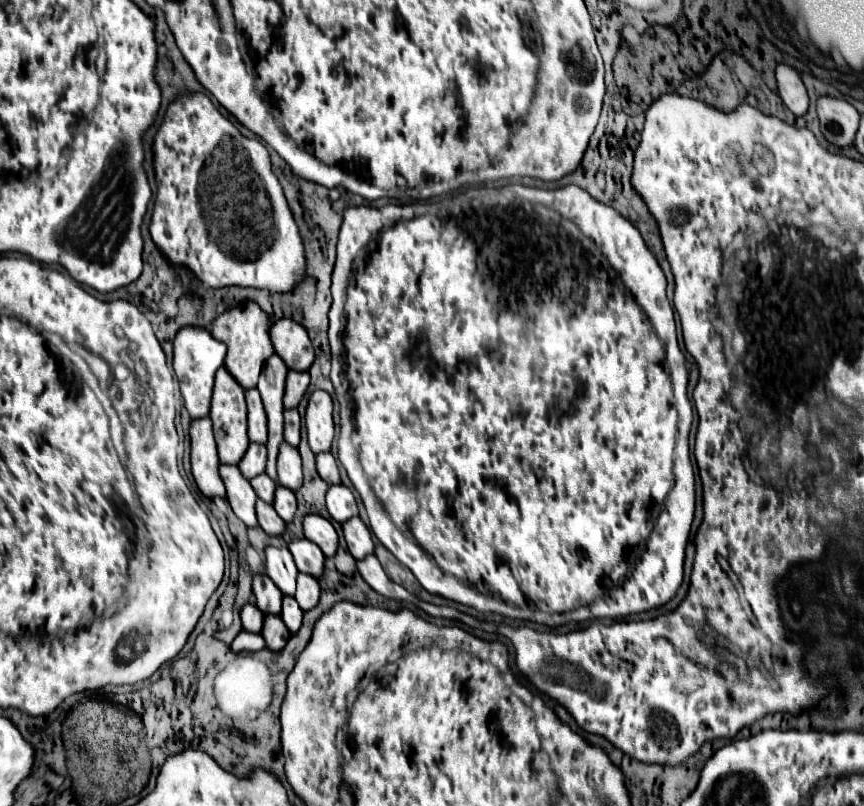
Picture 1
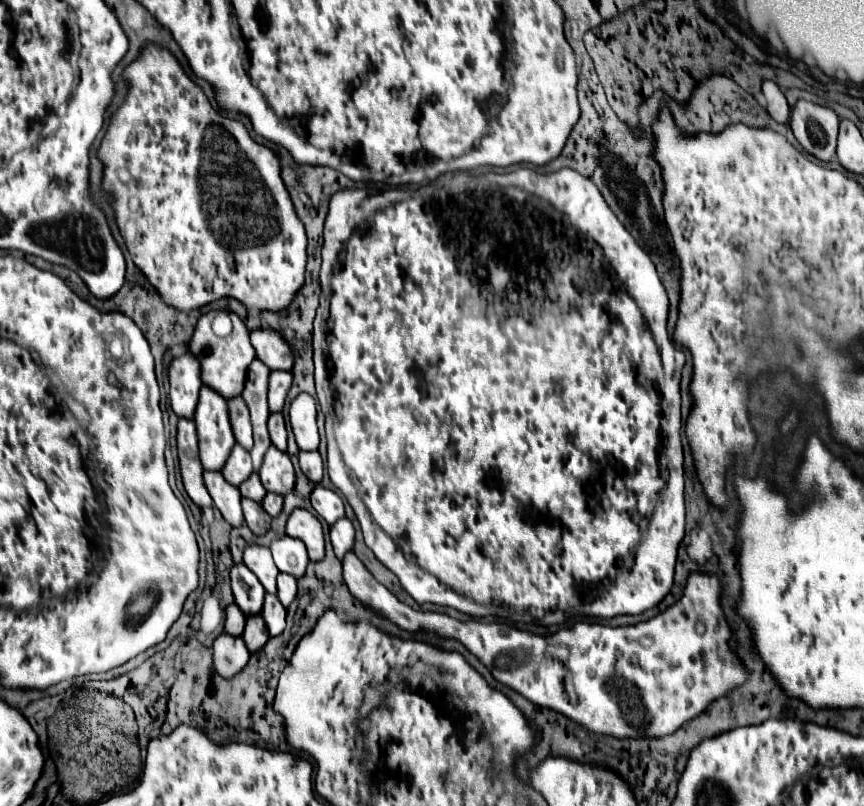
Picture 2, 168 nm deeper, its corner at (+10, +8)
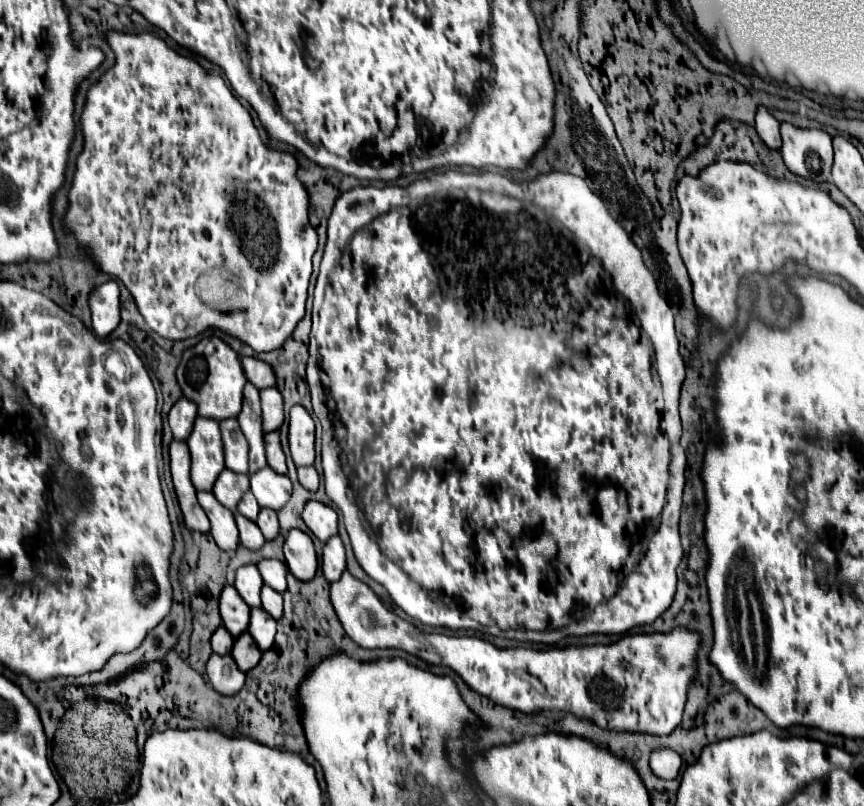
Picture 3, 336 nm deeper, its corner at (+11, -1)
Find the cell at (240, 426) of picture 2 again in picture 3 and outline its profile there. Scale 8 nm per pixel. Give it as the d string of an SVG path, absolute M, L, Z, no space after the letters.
M236 419L220 421L226 467L236 473L248 473L248 441L244 433L240 433L240 425Z

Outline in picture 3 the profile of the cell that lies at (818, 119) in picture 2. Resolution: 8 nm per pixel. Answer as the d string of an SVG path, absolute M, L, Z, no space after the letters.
M782 123L782 157L788 169L796 175L810 177L816 183L830 179L832 167L832 137L824 129L796 127Z

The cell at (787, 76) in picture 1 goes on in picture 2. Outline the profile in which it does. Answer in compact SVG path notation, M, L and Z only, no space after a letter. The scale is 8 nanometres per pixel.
M765 80L763 82L763 94L767 100L769 116L779 124L787 124L789 122L789 104L787 104L783 92L779 90L779 86L771 80Z

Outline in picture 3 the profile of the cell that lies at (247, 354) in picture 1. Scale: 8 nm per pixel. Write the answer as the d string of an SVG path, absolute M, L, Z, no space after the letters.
M216 335L210 337L210 341L216 347L214 353L210 353L210 355L206 355L206 337L198 345L184 351L176 377L178 377L178 385L180 385L182 393L186 393L186 397L198 405L198 413L202 417L212 417L216 421L222 421L228 417L236 417L236 413L240 413L242 389L248 379L244 375L238 353Z

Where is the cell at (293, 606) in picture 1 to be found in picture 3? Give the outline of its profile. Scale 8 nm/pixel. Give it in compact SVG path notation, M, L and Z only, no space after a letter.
M252 609L252 617L250 617L250 627L248 631L252 633L256 645L266 651L274 645L274 637L276 637L276 619L272 619L264 609Z

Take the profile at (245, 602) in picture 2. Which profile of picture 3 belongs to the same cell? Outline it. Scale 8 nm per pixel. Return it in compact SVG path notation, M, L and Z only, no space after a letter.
M226 585L222 589L220 615L224 627L228 627L234 637L240 637L240 633L244 633L250 625L250 607L240 597L240 593L236 593L234 585Z

